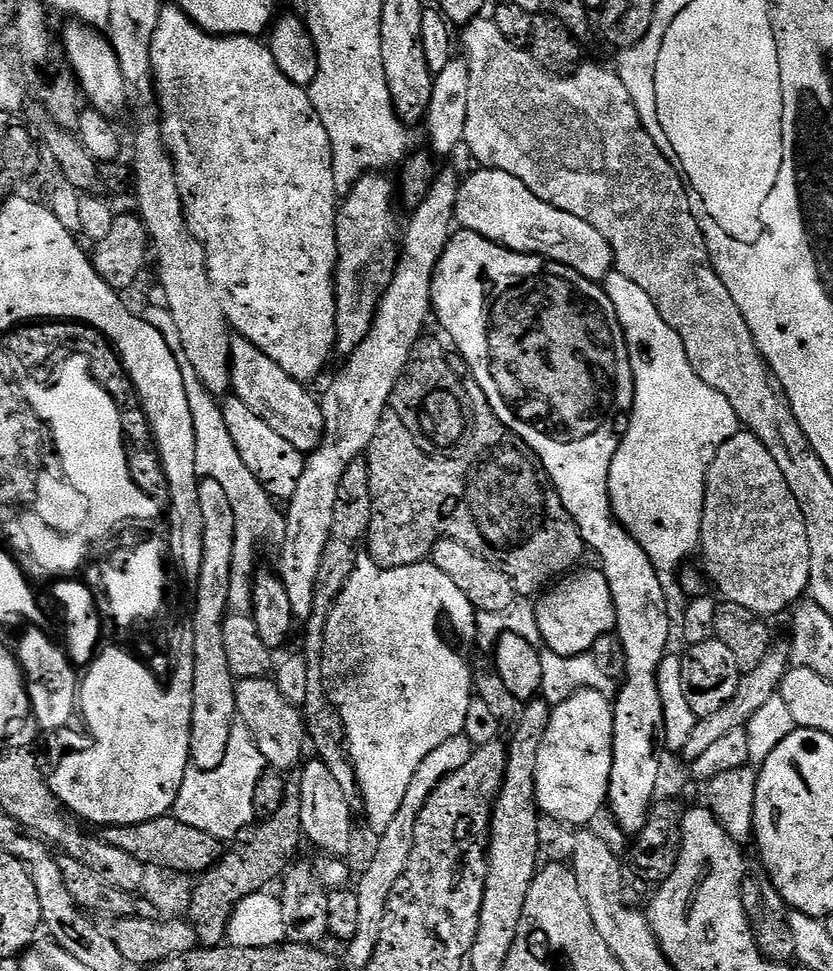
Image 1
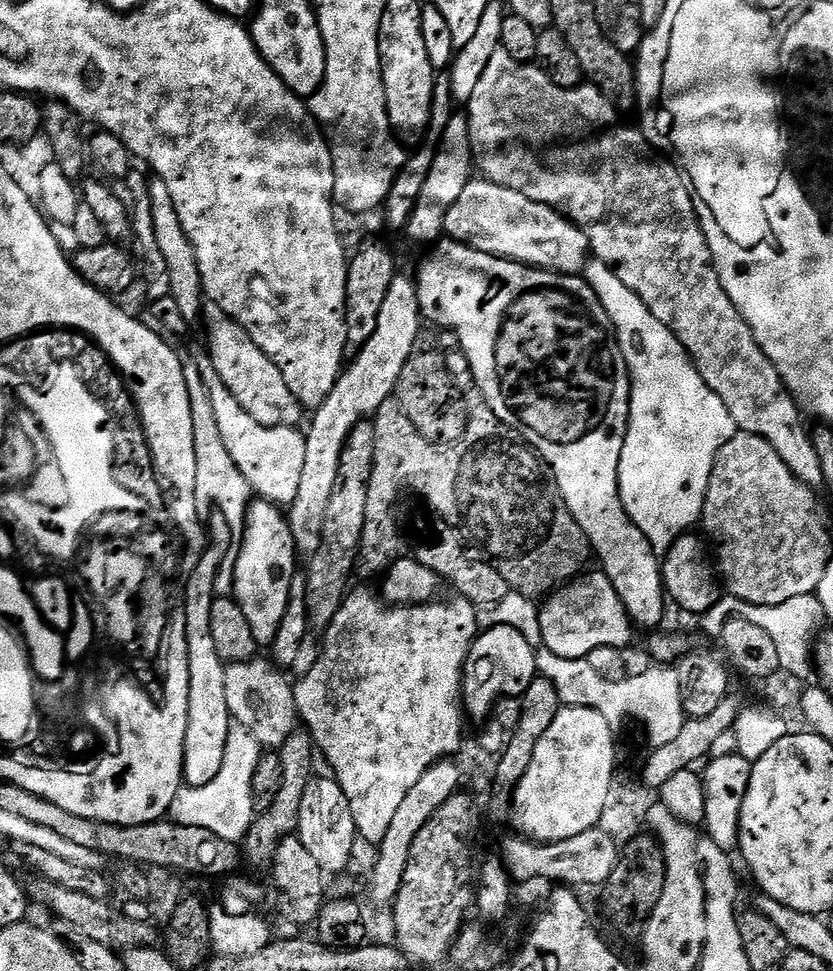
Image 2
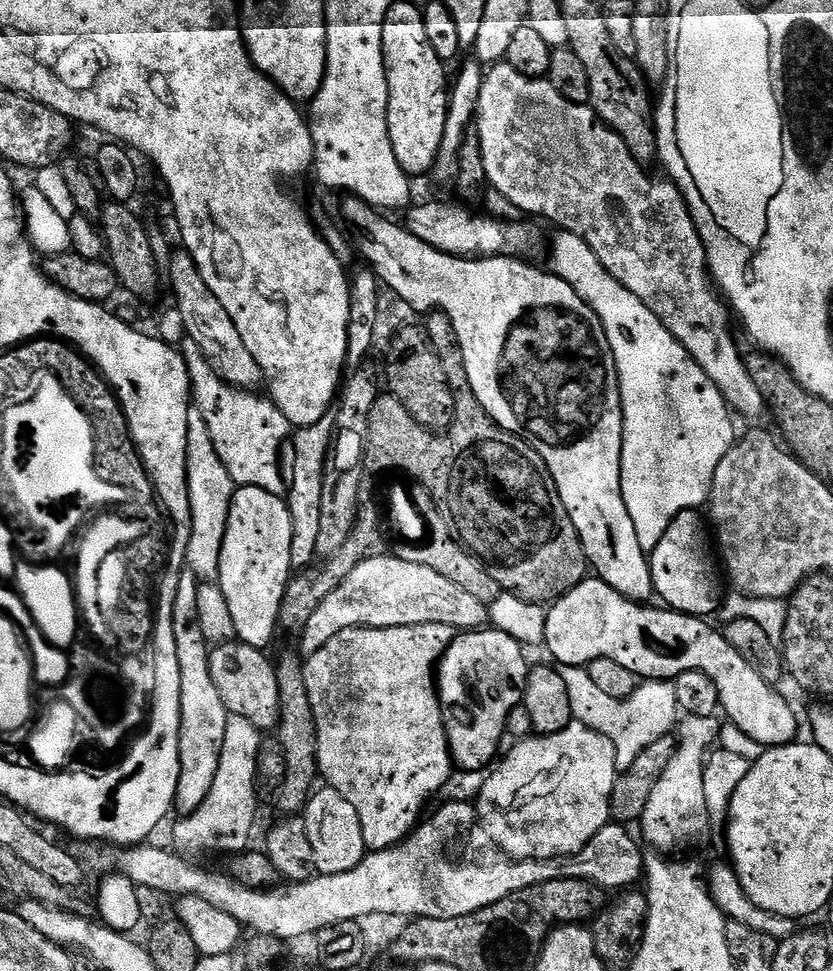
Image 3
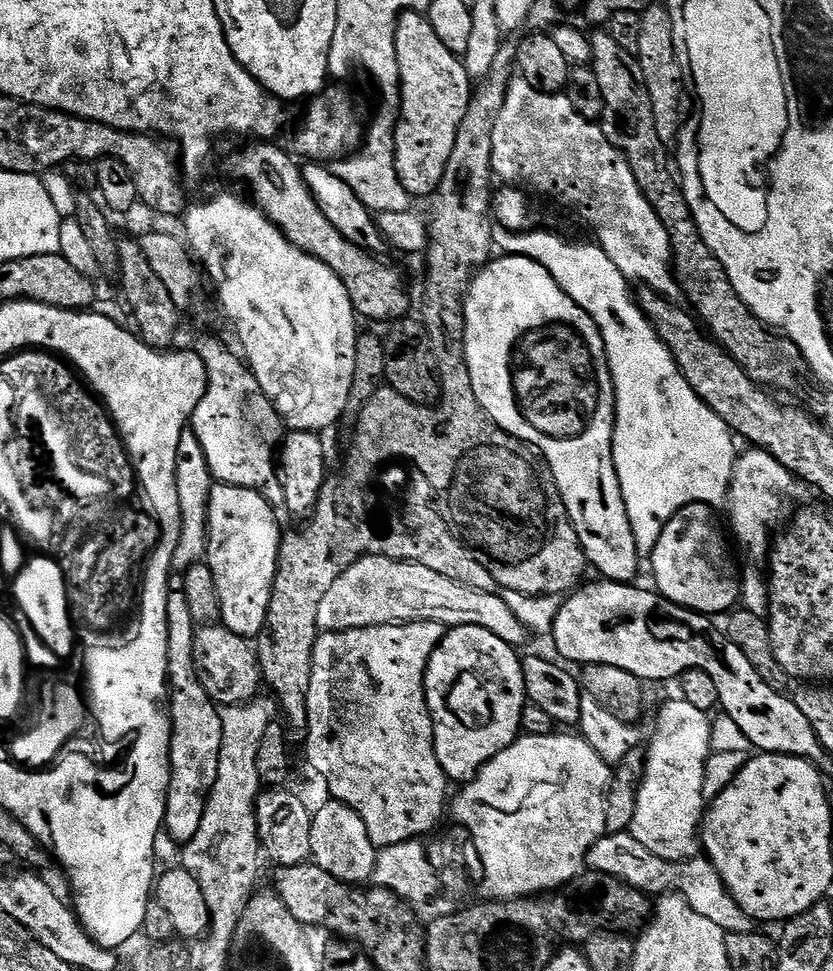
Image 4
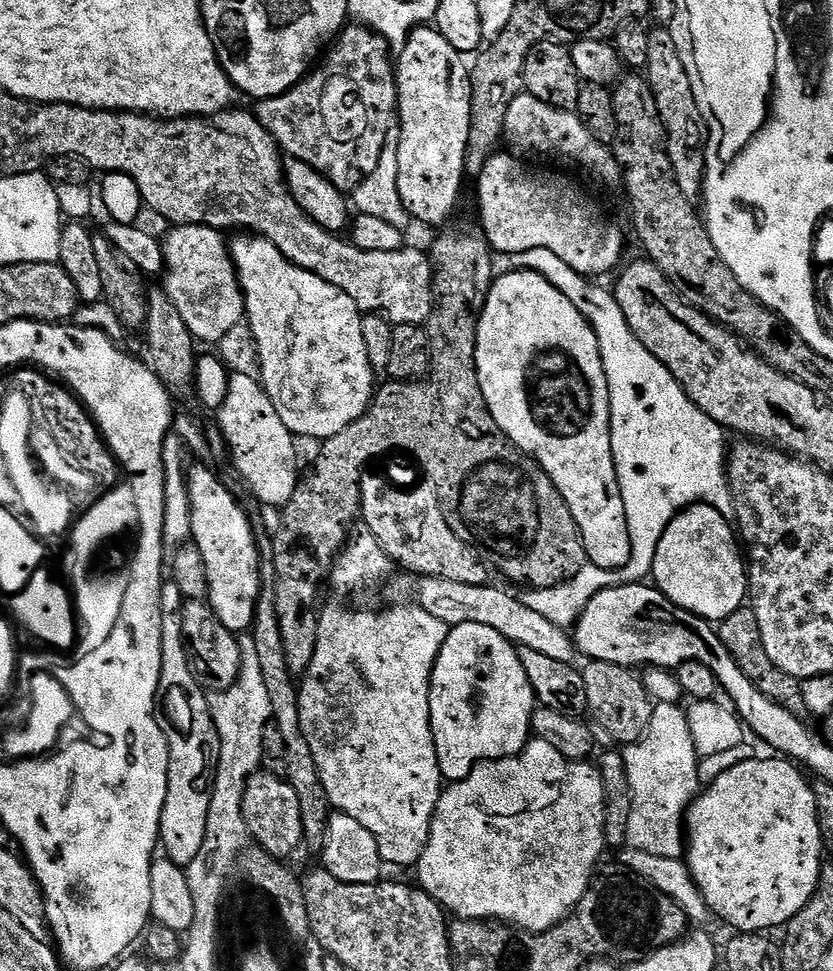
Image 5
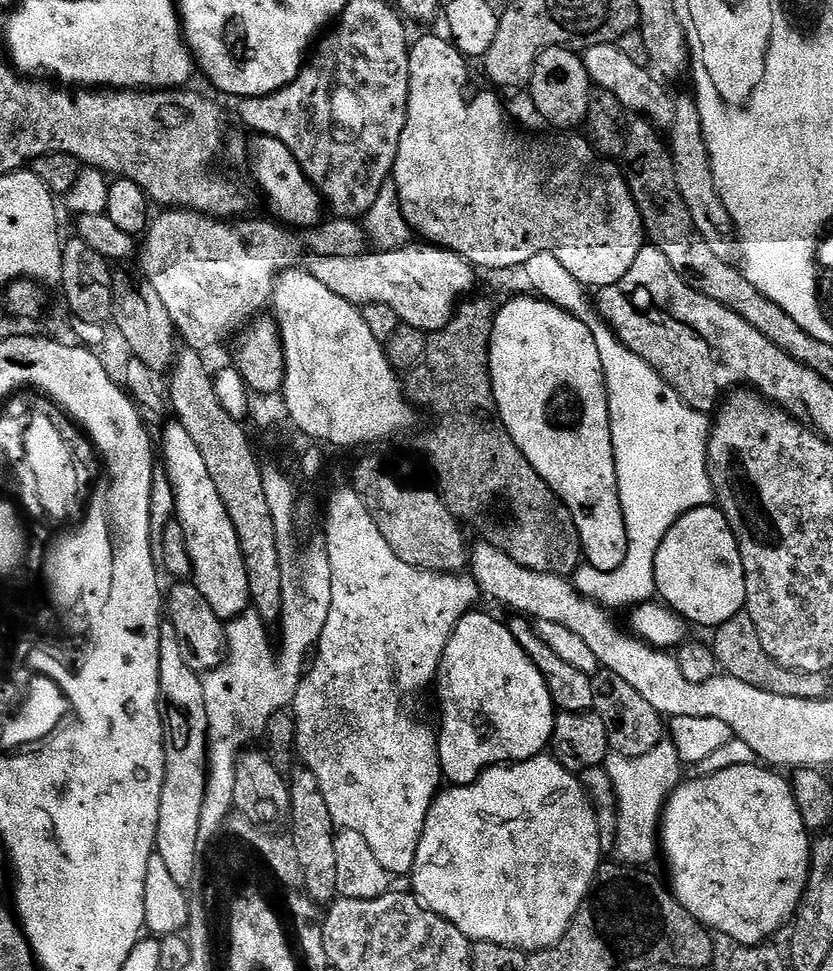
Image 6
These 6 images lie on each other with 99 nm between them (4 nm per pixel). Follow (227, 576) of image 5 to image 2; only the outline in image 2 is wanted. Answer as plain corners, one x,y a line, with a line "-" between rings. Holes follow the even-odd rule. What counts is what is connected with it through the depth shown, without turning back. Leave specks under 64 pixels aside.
253,499
248,505
240,540
240,553
236,556
236,569
232,572
231,595
246,616
257,645
270,646
285,617
290,582
298,571
298,553
288,517
277,505
268,500

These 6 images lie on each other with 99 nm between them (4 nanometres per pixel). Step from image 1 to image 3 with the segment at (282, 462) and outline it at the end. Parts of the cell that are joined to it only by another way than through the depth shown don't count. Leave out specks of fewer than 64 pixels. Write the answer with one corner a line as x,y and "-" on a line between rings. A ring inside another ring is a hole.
195,339
184,340
182,355
192,379
195,407
206,422
206,430
210,430
210,442
214,442
214,450
222,458
222,466
226,466
233,485
249,484
275,496
284,496
286,476
280,473
280,447
283,444
285,447
289,439
290,425
282,410
271,399
263,400
253,391
232,387
218,375

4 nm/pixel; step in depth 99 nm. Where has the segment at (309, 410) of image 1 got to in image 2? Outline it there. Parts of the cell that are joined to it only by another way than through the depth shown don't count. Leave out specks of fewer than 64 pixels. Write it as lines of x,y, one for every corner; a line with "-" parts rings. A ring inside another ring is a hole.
205,303
202,308
202,321
208,331
206,351
214,370
218,370
218,378
234,394
238,406
254,418
254,422
262,422
262,426
282,426
283,428
300,428
300,419
306,416
305,409
292,397
286,382
282,378
282,370
274,366
274,362
246,334
246,330
230,314
226,314
218,305

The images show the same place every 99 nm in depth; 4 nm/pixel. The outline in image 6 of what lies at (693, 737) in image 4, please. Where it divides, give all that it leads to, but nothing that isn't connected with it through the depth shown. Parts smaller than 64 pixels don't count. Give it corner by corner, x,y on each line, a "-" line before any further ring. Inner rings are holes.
665,738
650,754
638,758
626,758
622,754
609,751
603,768
614,782
614,794
618,806
618,834
614,856
621,864
648,866
661,847
660,821
664,814
664,803
669,794
682,782
680,768
682,761
671,739

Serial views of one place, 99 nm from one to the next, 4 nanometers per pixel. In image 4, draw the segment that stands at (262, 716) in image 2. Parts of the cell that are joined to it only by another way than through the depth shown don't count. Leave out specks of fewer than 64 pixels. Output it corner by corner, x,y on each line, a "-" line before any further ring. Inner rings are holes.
223,623
197,627
194,662
206,694
210,694
216,705
247,704
257,699
259,692
256,691
262,688
261,657
256,656
252,644
251,639
234,634

